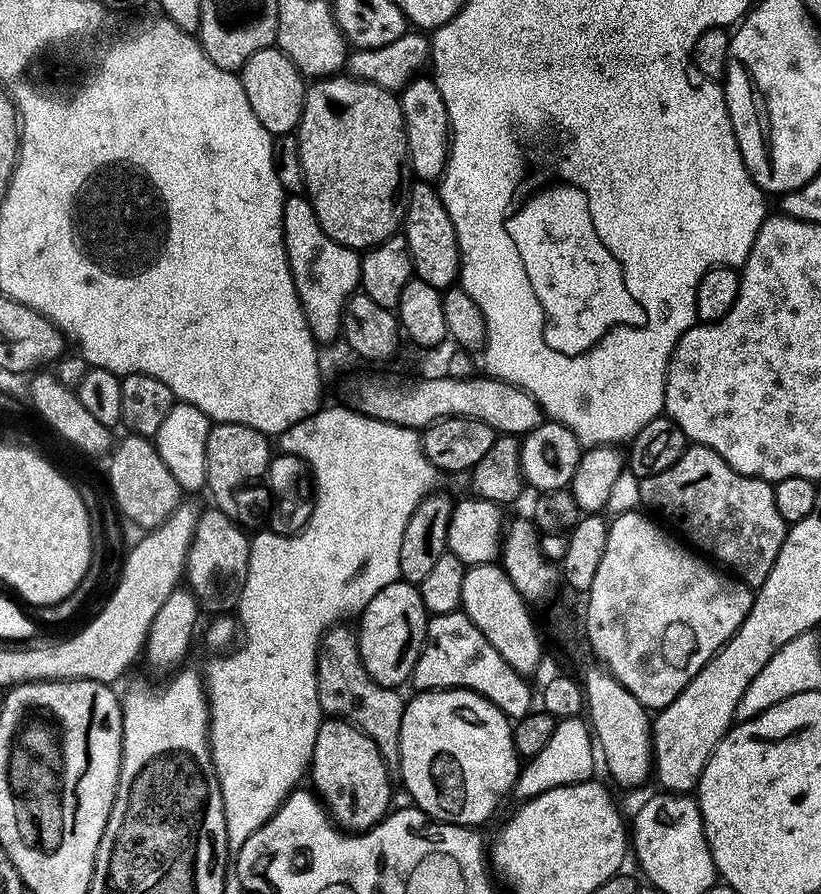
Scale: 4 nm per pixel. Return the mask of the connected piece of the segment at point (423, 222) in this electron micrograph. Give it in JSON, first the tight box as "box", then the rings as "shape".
{"box":[402,183,460,290],"shape":[[[413,183],[412,193],[407,193],[402,235],[408,244],[408,253],[412,259],[412,270],[415,279],[430,286],[447,290],[460,279],[460,247],[454,222],[440,201],[439,191],[431,183]]]}

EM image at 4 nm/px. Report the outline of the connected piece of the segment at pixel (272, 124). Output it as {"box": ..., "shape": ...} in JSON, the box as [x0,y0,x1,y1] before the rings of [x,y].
{"box":[238,46,305,137],"shape":[[[273,46],[266,50],[258,50],[239,69],[238,75],[242,82],[242,90],[246,90],[246,98],[250,101],[250,110],[254,110],[254,118],[262,122],[262,126],[273,137],[286,136],[297,131],[302,110],[304,109],[305,77],[290,62],[290,58],[279,47]]]}

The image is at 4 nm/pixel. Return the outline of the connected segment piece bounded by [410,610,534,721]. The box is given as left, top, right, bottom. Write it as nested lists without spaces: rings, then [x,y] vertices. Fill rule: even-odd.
[[[462,610],[450,614],[438,614],[429,619],[424,639],[424,653],[418,658],[410,677],[411,687],[414,686],[416,692],[441,692],[444,688],[468,688],[494,702],[494,706],[498,706],[498,710],[502,710],[513,721],[521,720],[533,711],[534,688],[532,692],[528,683],[525,677],[513,670],[510,662],[506,662],[506,658],[502,658],[502,654],[498,654],[498,650],[494,650],[494,646],[490,646],[490,642],[486,642],[486,634],[482,634],[482,630],[478,630],[478,626],[474,626],[474,622],[470,622],[470,618]]]

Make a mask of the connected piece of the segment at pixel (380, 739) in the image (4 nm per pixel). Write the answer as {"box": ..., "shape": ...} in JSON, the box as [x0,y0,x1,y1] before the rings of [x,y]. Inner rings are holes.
{"box":[316,626,405,773],"shape":[[[348,626],[329,628],[328,633],[320,639],[316,659],[316,685],[321,713],[328,718],[345,720],[362,730],[362,734],[369,736],[374,746],[378,746],[389,773],[399,773],[400,731],[405,697],[400,697],[401,693],[397,689],[382,686],[370,678],[366,666],[362,666],[355,631],[351,627],[344,627]]]}

